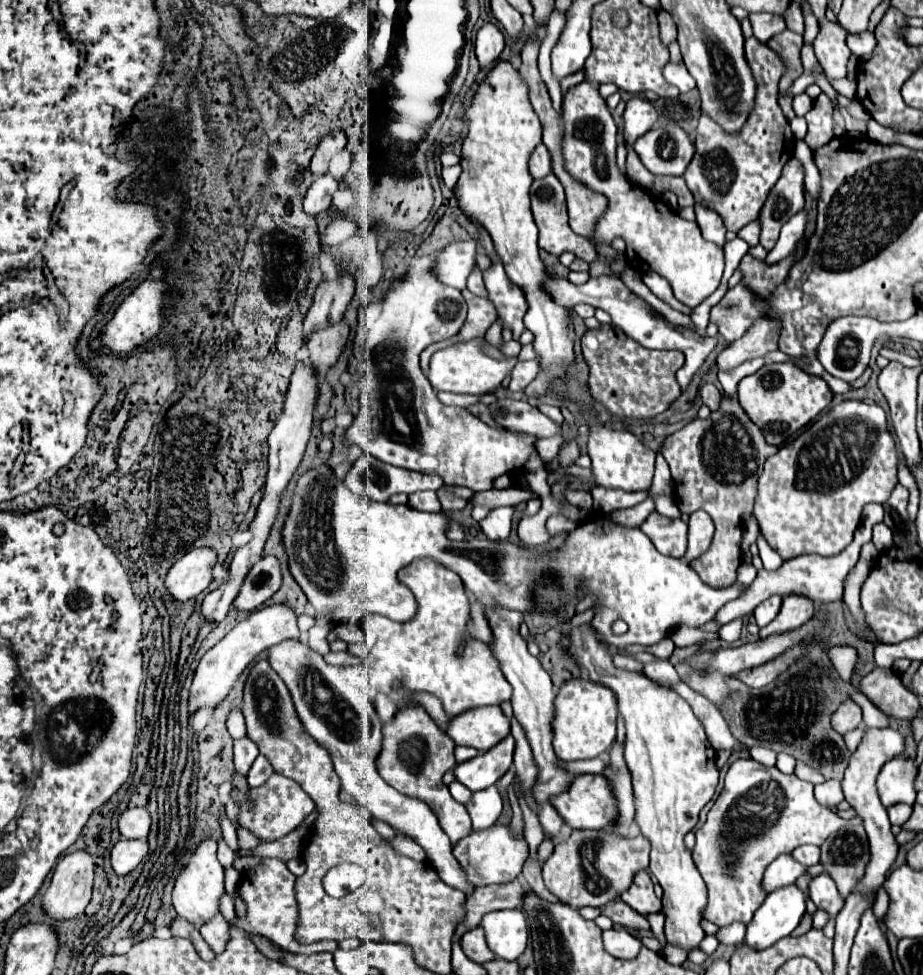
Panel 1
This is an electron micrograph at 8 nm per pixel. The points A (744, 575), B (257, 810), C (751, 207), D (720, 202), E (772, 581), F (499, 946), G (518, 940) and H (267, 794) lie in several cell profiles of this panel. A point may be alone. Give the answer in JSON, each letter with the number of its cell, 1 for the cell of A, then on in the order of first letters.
{"A":1,"B":2,"C":3,"D":3,"E":4,"F":5,"G":5,"H":2}

